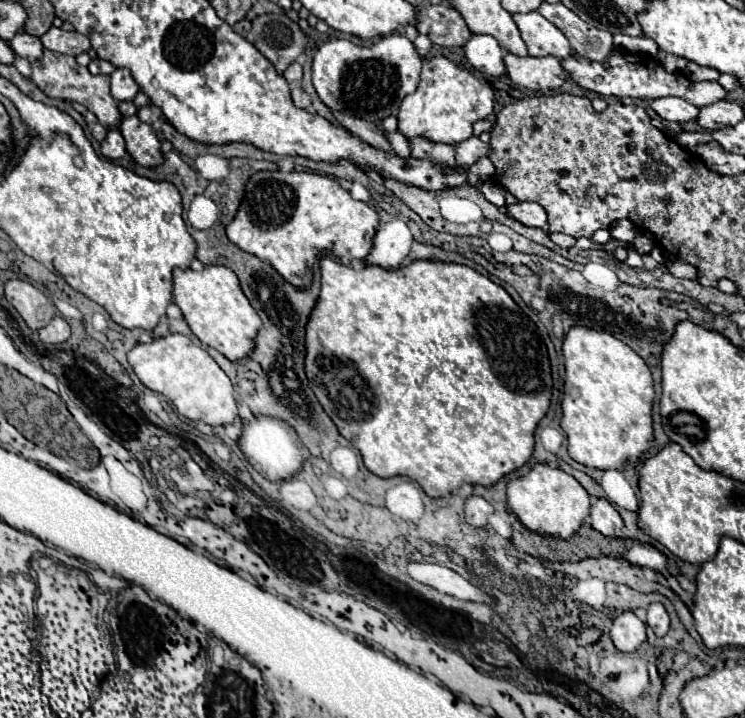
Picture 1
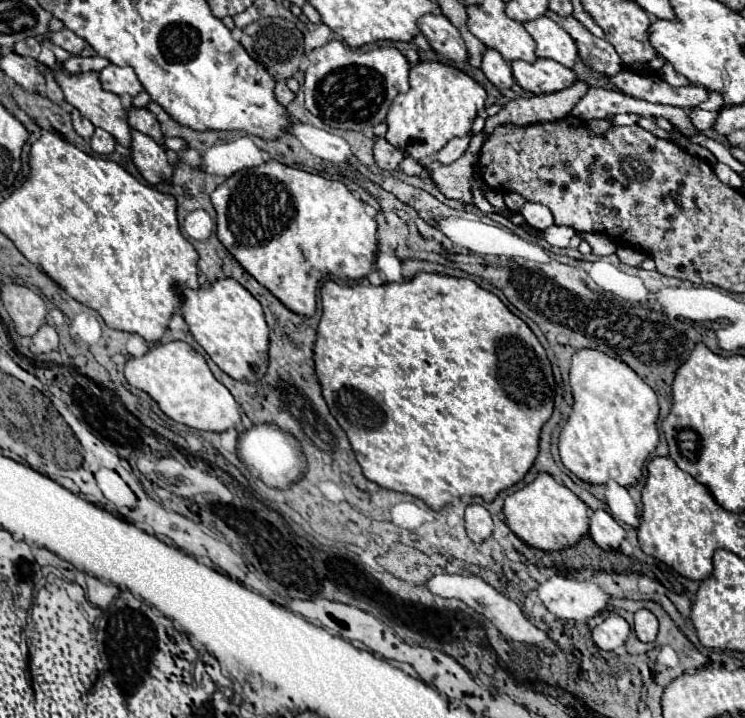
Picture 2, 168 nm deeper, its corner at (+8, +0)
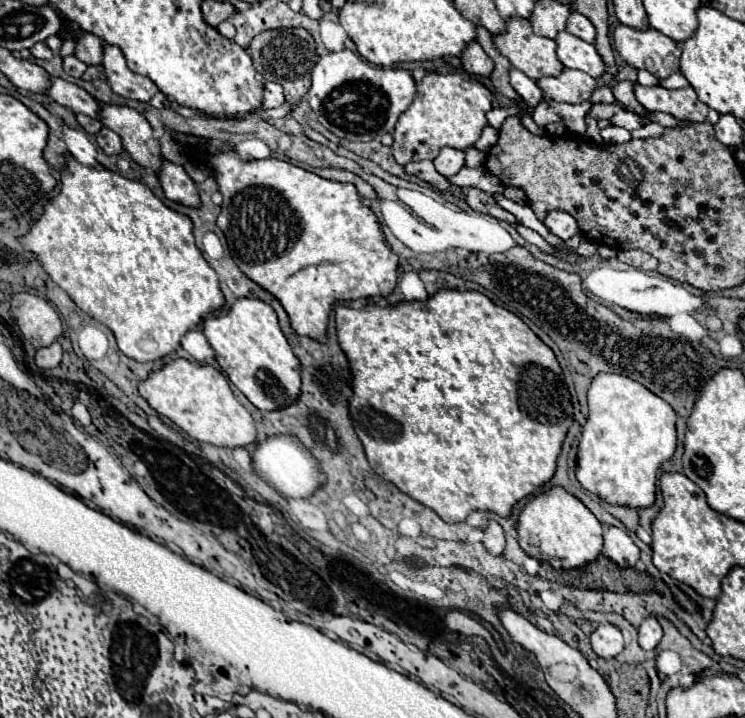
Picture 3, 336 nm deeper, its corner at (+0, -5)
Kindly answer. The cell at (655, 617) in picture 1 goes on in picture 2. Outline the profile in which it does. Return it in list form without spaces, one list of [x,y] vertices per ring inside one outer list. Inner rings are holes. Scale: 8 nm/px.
[[[639,609],[635,613],[635,633],[643,643],[651,643],[655,641],[659,631],[659,621],[657,617],[649,611],[649,609]]]

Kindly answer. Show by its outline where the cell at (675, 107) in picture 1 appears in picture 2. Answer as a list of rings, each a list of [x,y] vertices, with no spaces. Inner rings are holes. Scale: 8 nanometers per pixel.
[[[699,107],[687,109],[687,115],[689,115],[689,119],[691,119],[691,123],[695,125],[697,131],[711,129],[711,127],[713,127],[713,117],[717,117],[715,111],[703,111],[703,109],[699,109]]]

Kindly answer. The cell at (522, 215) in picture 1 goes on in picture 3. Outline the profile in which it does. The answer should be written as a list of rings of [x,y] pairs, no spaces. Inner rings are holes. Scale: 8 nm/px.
[[[549,212],[547,218],[545,218],[545,226],[547,226],[555,236],[559,236],[559,238],[563,238],[563,240],[565,240],[565,238],[571,238],[571,236],[575,236],[575,234],[581,232],[577,220],[575,220],[571,214],[567,214],[567,212]]]

